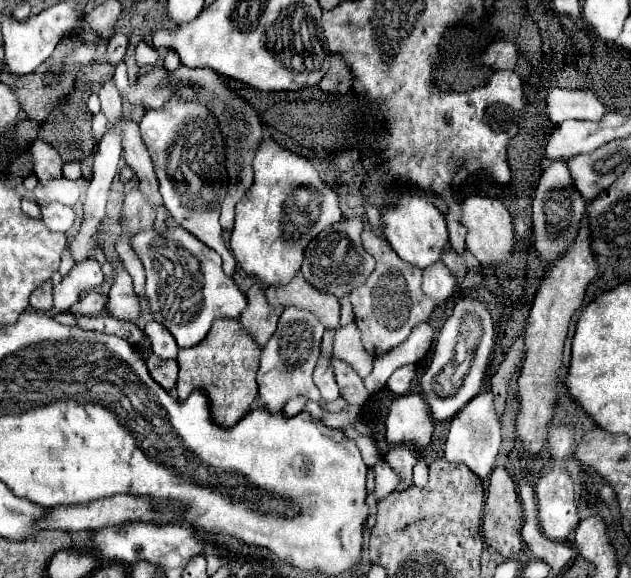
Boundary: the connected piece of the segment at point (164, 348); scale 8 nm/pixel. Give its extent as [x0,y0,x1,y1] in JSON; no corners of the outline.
[146,322,178,360]

